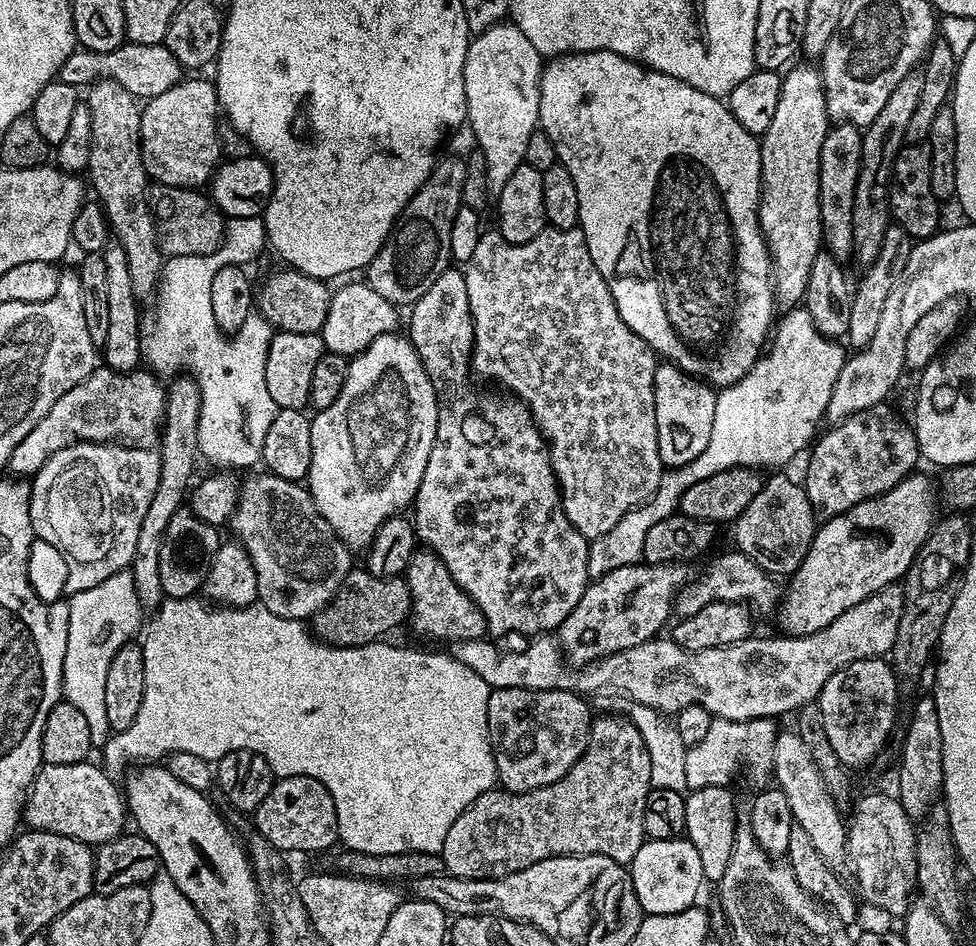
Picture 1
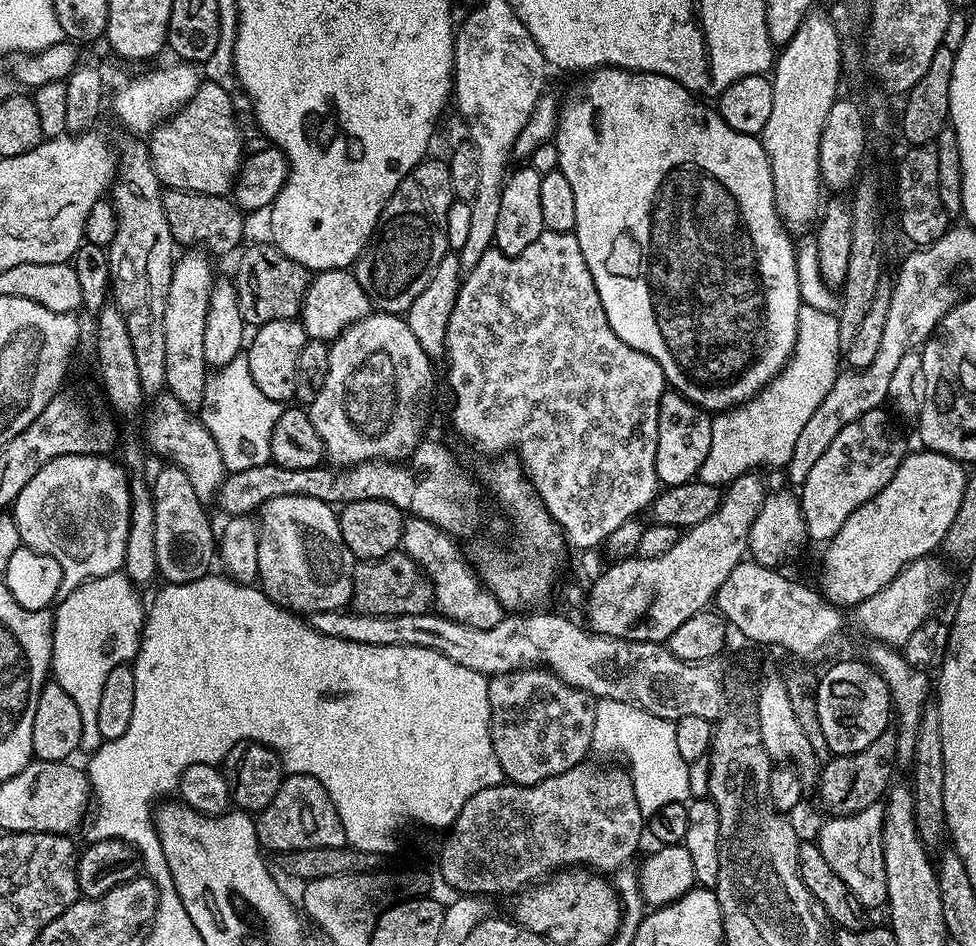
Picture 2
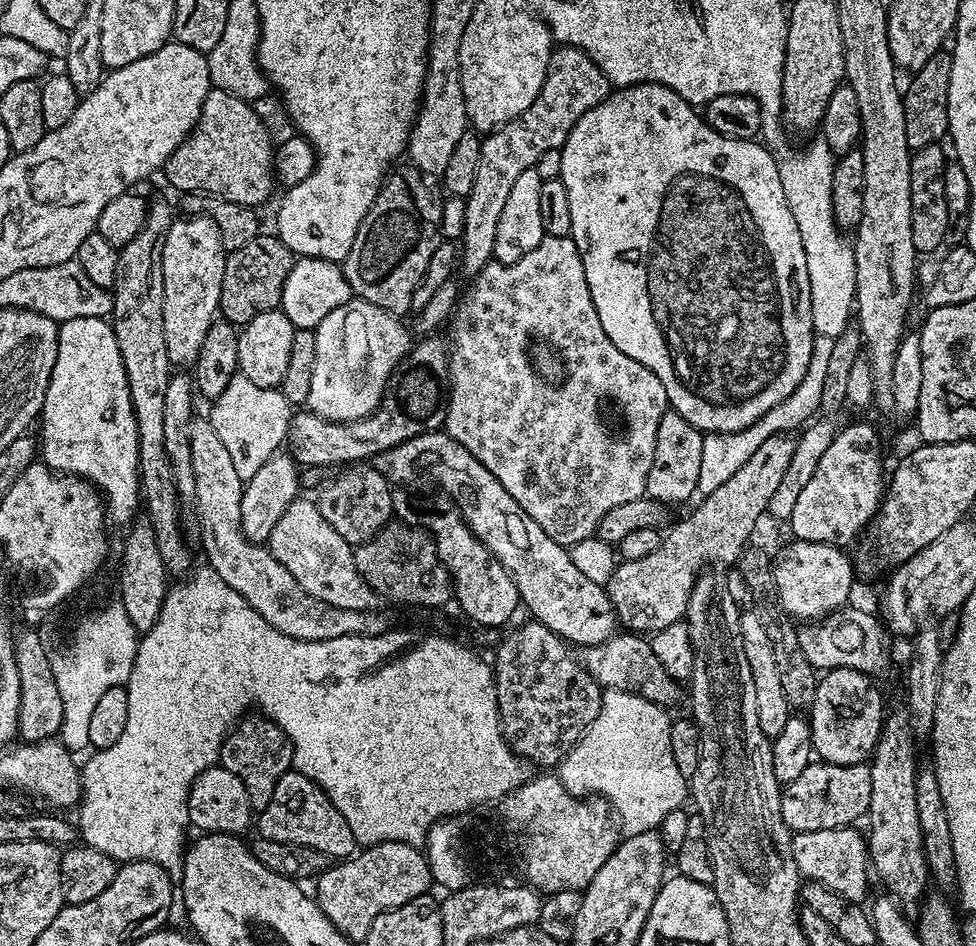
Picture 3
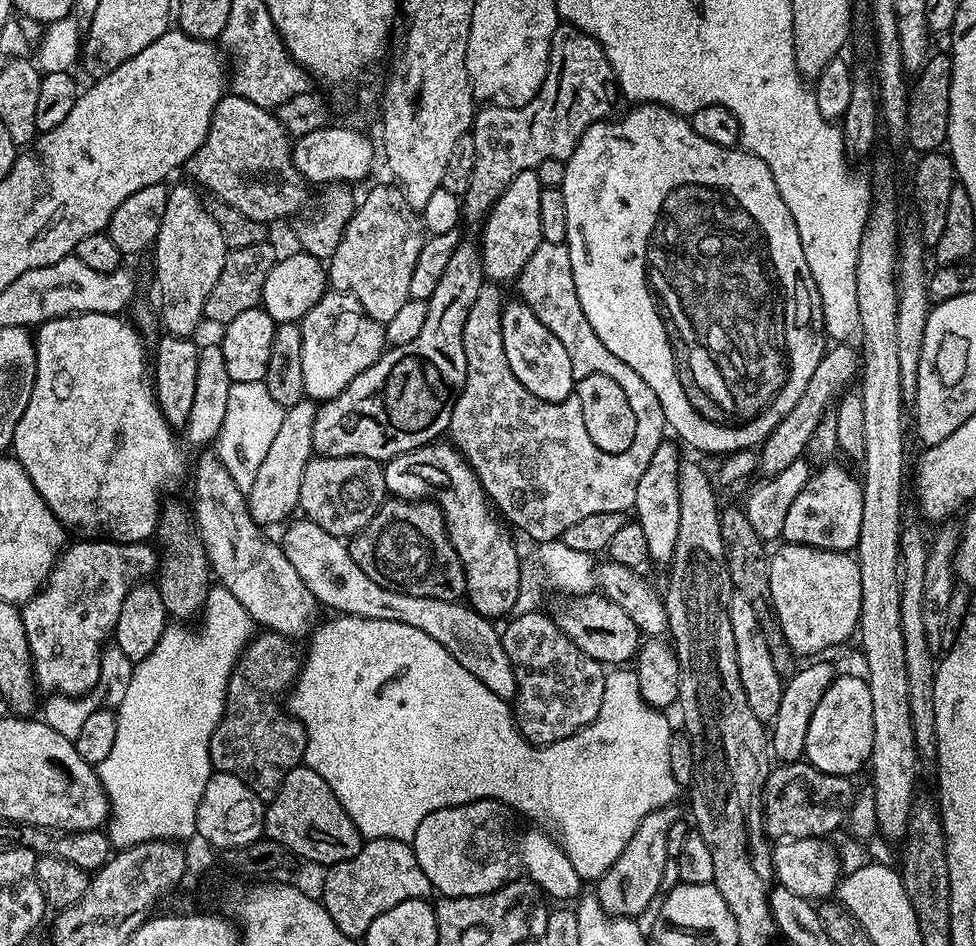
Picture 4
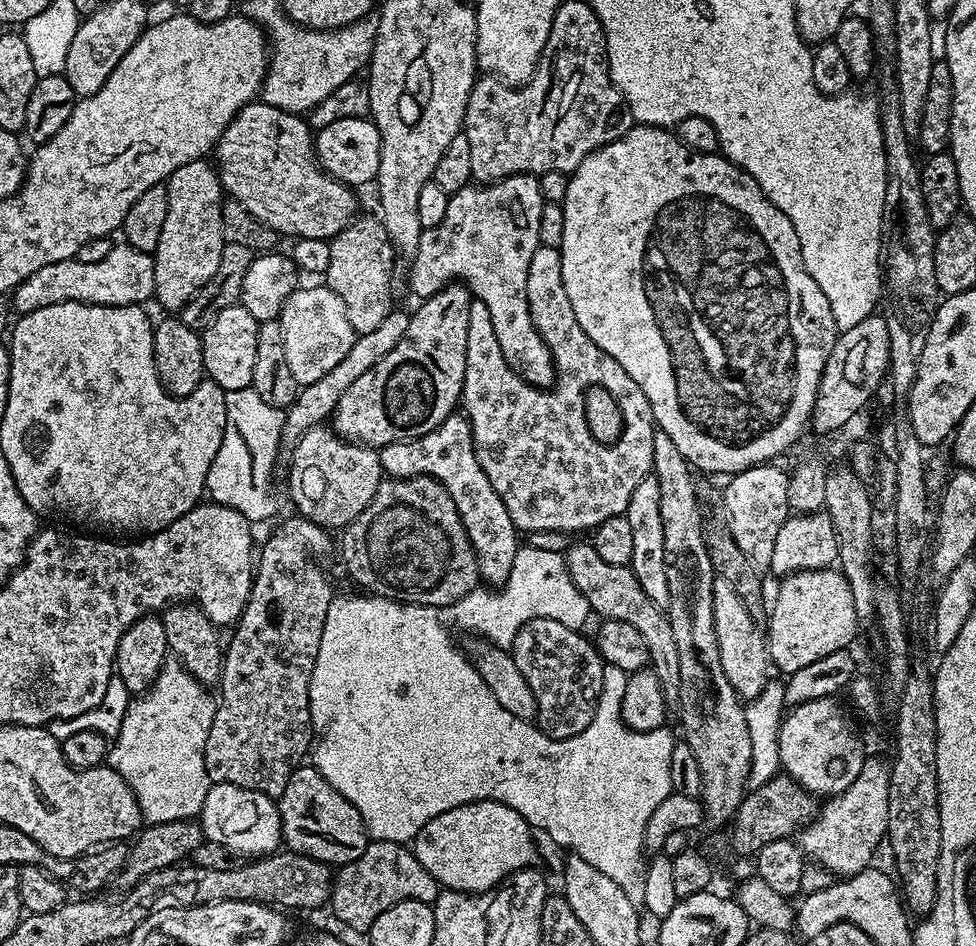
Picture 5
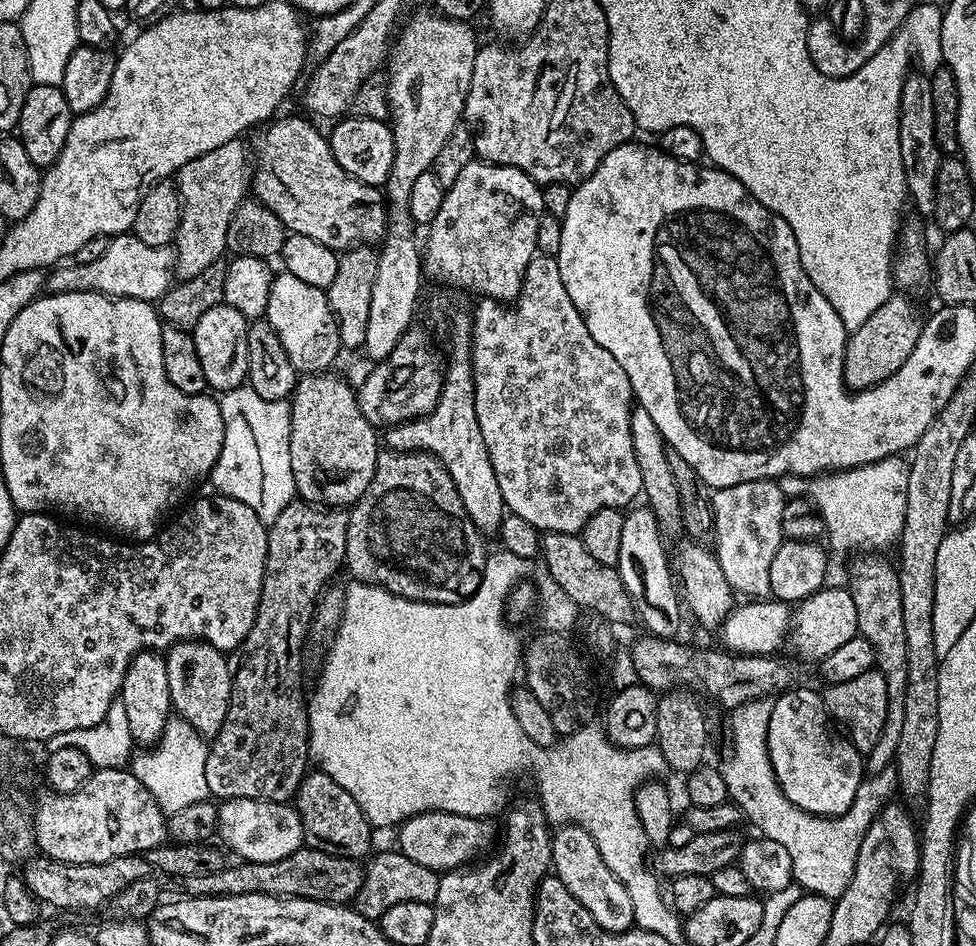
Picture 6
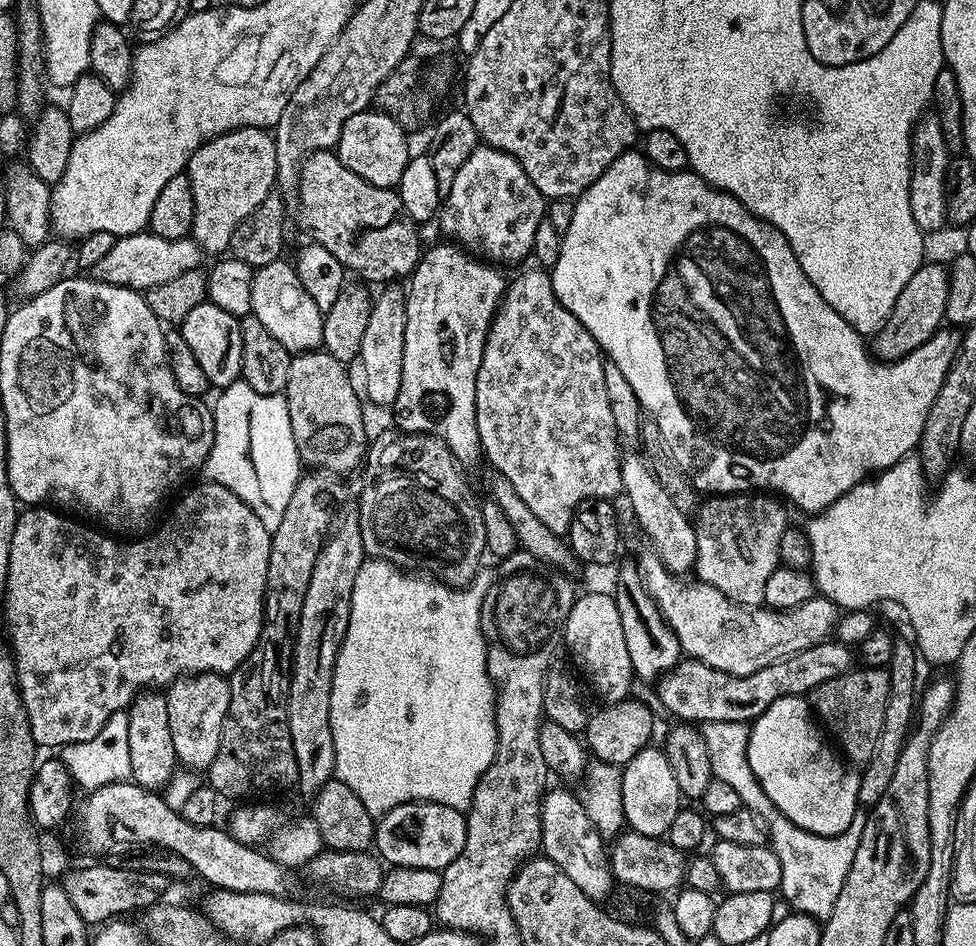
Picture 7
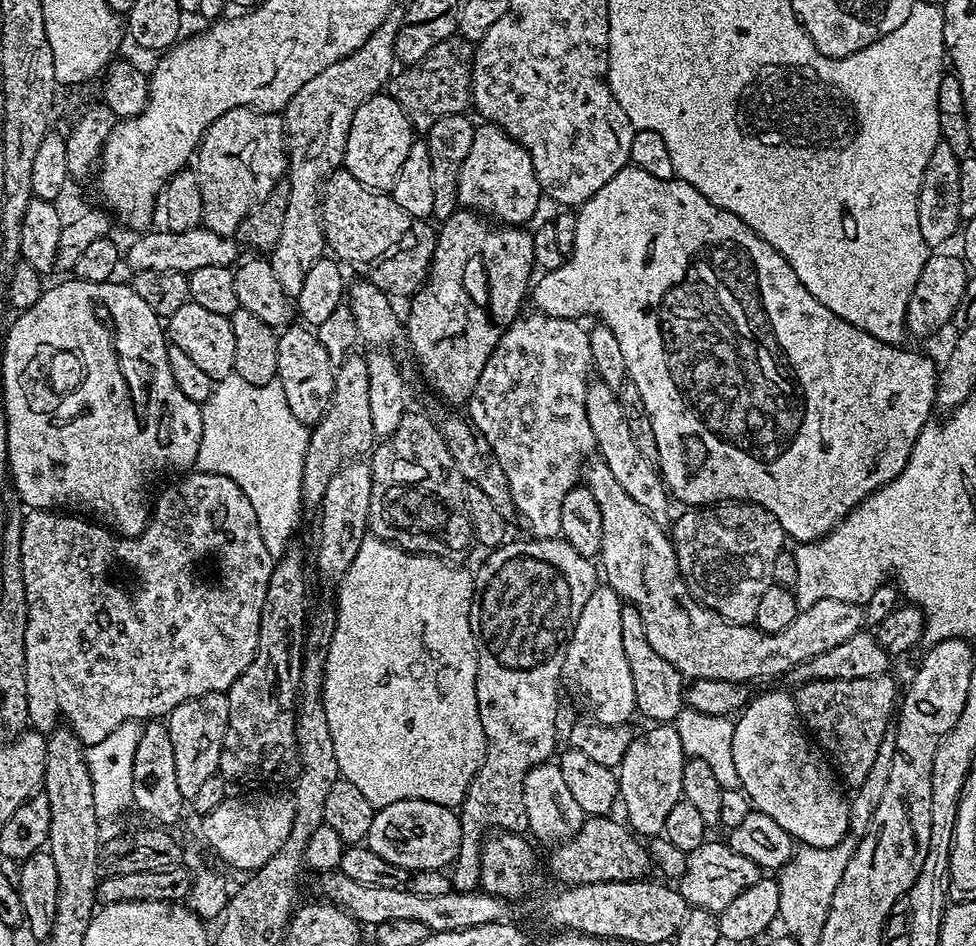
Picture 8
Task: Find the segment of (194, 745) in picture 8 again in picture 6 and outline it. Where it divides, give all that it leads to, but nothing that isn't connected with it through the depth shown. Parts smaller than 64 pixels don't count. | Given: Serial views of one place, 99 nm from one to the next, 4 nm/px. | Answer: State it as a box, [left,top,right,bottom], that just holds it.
[164,640,233,738]

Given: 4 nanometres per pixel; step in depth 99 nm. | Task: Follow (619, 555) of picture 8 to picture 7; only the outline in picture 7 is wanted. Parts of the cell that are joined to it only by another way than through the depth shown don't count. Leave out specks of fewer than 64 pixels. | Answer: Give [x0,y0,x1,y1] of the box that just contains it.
[638,554,842,674]

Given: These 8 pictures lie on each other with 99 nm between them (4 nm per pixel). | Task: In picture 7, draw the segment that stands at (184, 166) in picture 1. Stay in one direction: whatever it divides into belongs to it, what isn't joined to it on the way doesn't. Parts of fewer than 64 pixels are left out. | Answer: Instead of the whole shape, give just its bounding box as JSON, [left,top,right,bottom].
[300,151,422,286]

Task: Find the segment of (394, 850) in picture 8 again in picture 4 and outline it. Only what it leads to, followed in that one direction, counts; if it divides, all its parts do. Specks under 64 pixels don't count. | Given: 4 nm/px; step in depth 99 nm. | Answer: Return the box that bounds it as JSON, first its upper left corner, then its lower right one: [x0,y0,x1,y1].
[410,800,582,901]

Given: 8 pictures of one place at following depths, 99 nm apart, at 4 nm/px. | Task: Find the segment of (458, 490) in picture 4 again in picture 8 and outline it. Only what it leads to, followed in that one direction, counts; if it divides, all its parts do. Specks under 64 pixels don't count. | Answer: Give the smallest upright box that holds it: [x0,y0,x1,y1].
[406,210,532,405]

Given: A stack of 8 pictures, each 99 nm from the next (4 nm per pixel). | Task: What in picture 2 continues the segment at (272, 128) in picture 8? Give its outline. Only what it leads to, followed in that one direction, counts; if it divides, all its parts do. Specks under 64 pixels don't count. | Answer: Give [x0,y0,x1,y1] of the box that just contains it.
[166,250,214,410]

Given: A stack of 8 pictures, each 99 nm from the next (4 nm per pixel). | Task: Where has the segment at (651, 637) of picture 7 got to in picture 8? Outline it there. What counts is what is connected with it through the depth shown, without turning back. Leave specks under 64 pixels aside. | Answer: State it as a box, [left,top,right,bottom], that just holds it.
[621,606,686,722]

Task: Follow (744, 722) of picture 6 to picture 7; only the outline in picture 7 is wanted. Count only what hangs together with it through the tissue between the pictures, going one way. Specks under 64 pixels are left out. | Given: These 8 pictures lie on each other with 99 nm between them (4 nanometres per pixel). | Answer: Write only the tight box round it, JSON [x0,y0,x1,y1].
[700,722,868,922]

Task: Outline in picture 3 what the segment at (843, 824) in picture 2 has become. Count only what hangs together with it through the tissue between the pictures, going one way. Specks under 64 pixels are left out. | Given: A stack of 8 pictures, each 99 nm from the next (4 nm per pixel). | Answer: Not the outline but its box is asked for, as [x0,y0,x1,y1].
[792,827,870,902]

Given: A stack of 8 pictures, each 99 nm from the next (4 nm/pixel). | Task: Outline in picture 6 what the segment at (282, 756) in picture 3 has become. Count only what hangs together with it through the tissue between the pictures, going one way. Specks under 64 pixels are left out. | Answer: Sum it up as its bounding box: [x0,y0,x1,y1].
[206,498,348,804]

